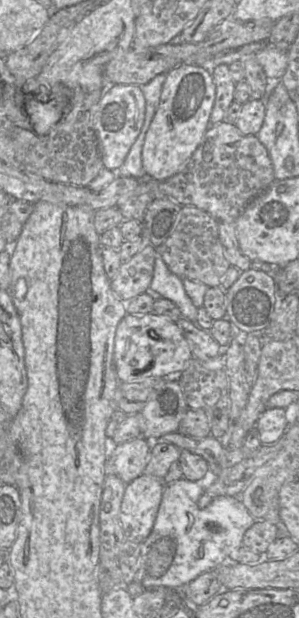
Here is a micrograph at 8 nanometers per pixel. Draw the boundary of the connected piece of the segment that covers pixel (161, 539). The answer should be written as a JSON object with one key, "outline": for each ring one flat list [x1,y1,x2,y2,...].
{"outline":[[209,470,207,475,198,481,194,482,182,477,165,485,153,529,140,544,139,569,135,574,134,582,141,584,146,590,154,588,181,590,198,576,229,561,231,553,243,545,244,535,255,524,256,519,239,497,219,496,204,509,198,506,200,497,217,478,218,476]]}

